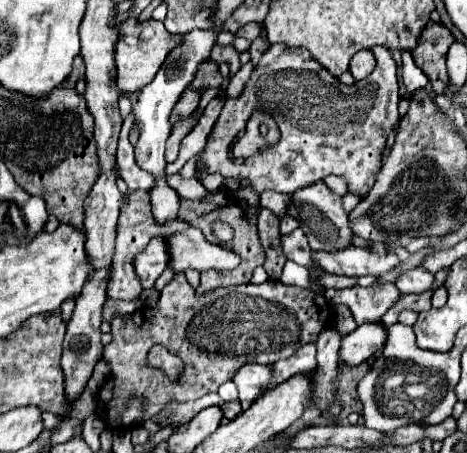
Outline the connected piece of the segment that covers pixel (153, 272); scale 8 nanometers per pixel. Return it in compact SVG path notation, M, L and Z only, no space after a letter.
M156 236L150 240L144 252L136 256L136 276L142 288L152 288L156 278L168 268L170 250L164 236Z

